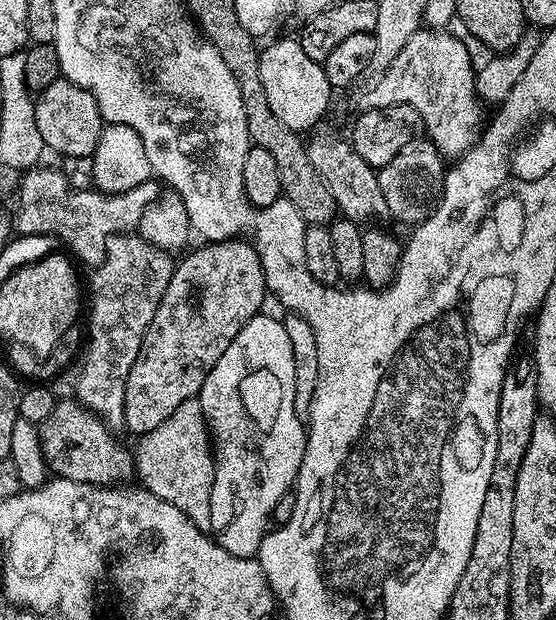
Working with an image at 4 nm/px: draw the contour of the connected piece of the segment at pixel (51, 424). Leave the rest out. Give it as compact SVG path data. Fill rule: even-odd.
M57 400L46 422L38 427L42 454L53 477L101 486L120 486L133 479L134 456L129 445L119 444L108 427L79 400Z

